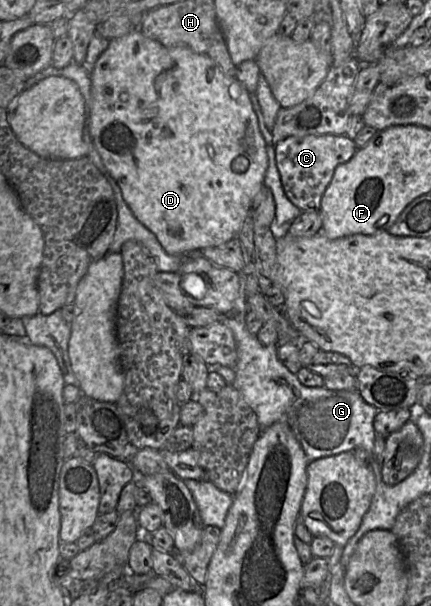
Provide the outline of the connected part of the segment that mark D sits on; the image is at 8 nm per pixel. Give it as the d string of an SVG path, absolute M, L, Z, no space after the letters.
M140 29L110 40L106 50L94 64L90 77L90 134L94 145L133 214L157 237L164 250L170 255L182 255L193 250L219 246L238 237L252 202L264 185L268 165L267 145L259 129L250 93L245 86L235 76L226 75L207 55L185 46L166 47L159 41L144 36Z

